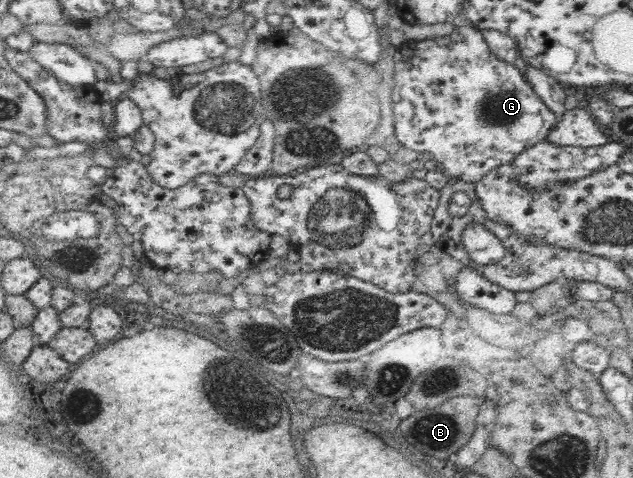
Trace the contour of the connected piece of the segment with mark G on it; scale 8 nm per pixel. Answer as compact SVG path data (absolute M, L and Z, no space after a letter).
M468 26L458 27L450 36L434 36L432 32L415 32L409 30L405 33L405 36L412 36L412 38L408 38L408 42L406 42L406 38L402 38L399 46L393 49L396 52L396 54L393 54L394 67L393 70L387 73L387 84L390 84L392 80L396 82L394 94L392 94L394 112L388 112L388 106L392 106L392 104L386 102L386 98L390 94L384 92L385 124L382 135L389 138L395 145L411 148L417 151L422 157L430 158L431 162L437 165L444 177L457 177L466 182L476 184L482 178L488 176L492 169L497 169L499 166L510 163L510 160L514 156L518 156L524 150L532 148L535 143L546 140L549 132L557 124L558 116L548 109L544 105L544 102L542 102L542 99L534 92L531 84L523 74L521 65L505 63L502 59L496 57L490 50L480 30Z

